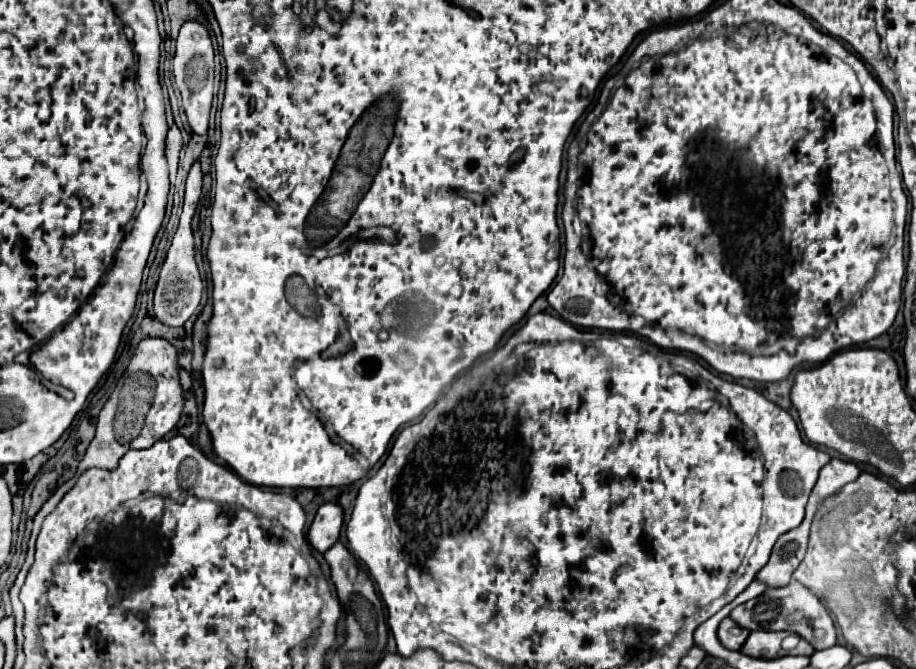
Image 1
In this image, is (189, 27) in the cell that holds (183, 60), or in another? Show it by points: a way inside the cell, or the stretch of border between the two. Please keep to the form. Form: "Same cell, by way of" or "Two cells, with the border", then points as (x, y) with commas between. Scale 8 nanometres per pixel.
Same cell, by way of (185, 44)

